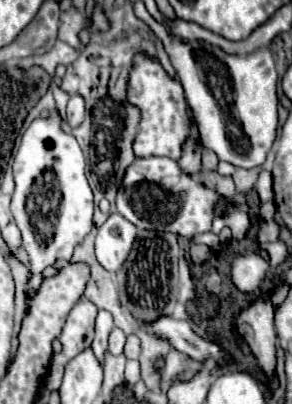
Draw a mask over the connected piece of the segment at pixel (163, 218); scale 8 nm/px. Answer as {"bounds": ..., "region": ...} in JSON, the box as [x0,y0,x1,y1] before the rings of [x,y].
{"bounds":[117,158,217,238],"region":[[[135,158],[125,170],[121,190],[117,192],[117,212],[133,222],[137,228],[173,232],[185,238],[203,234],[211,230],[213,206],[217,202],[217,192],[191,176],[183,174],[179,164],[171,158]]]}

